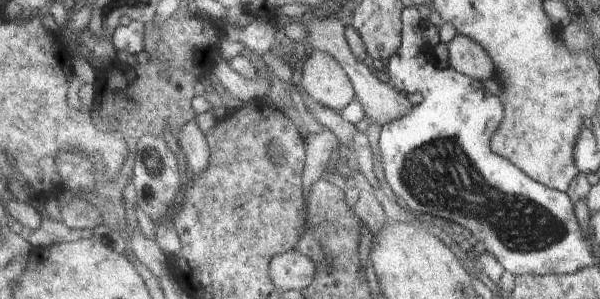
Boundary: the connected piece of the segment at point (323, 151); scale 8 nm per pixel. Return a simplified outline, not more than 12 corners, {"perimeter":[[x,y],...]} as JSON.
{"perimeter":[[325,126],[306,136],[304,199],[341,142]]}

